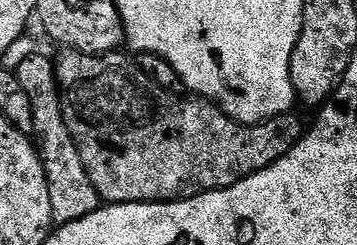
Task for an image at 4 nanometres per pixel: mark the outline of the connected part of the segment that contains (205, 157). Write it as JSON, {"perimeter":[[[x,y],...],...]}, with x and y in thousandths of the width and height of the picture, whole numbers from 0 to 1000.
{"perimeter":[[[185,196],[182,216],[154,249],[160,286],[160,351],[171,363],[171,433],[182,453],[182,498],[210,567],[210,584],[227,620],[232,665],[255,714],[258,743],[266,747],[272,788],[280,792],[286,824],[342,837],[345,829],[378,829],[381,820],[501,820],[510,804],[552,804],[563,788],[588,788],[594,771],[644,771],[658,747],[759,682],[815,600],[826,600],[852,559],[860,522],[857,498],[843,498],[829,478],[829,457],[812,453],[784,461],[745,494],[728,494],[723,510],[683,510],[655,478],[641,473],[622,433],[605,412],[588,412],[580,396],[560,388],[518,388],[529,396],[493,396],[485,380],[471,380],[440,331],[426,331],[412,302],[395,286],[395,265],[384,249],[370,249],[359,233],[359,212],[319,208],[314,216],[235,216],[227,200]]]}

